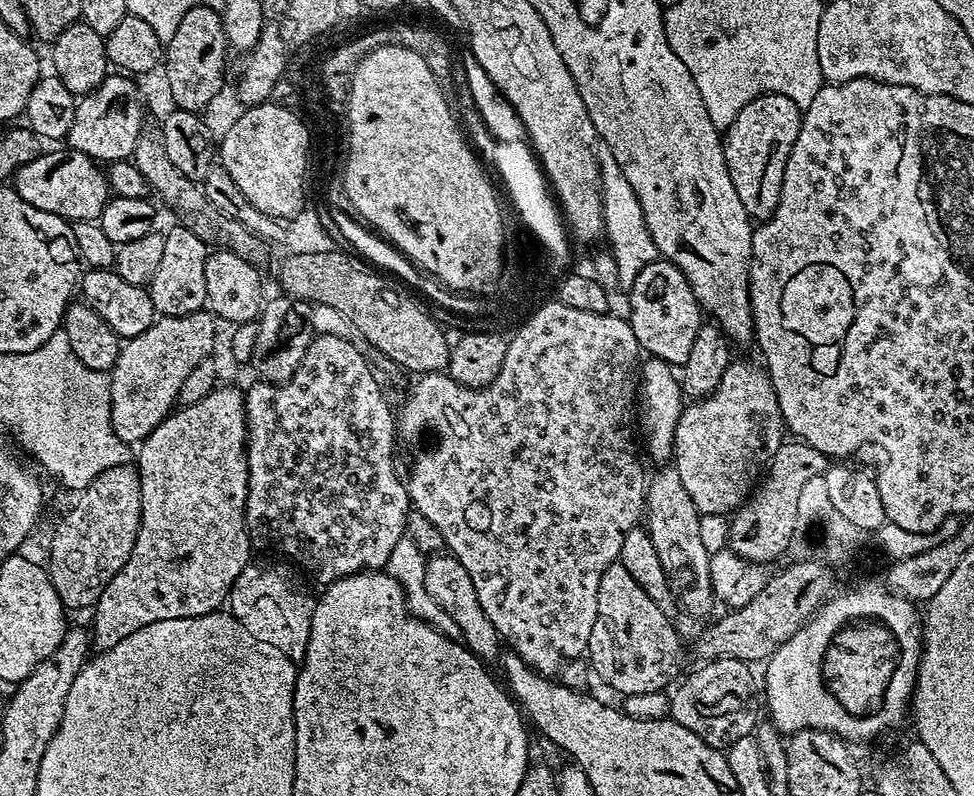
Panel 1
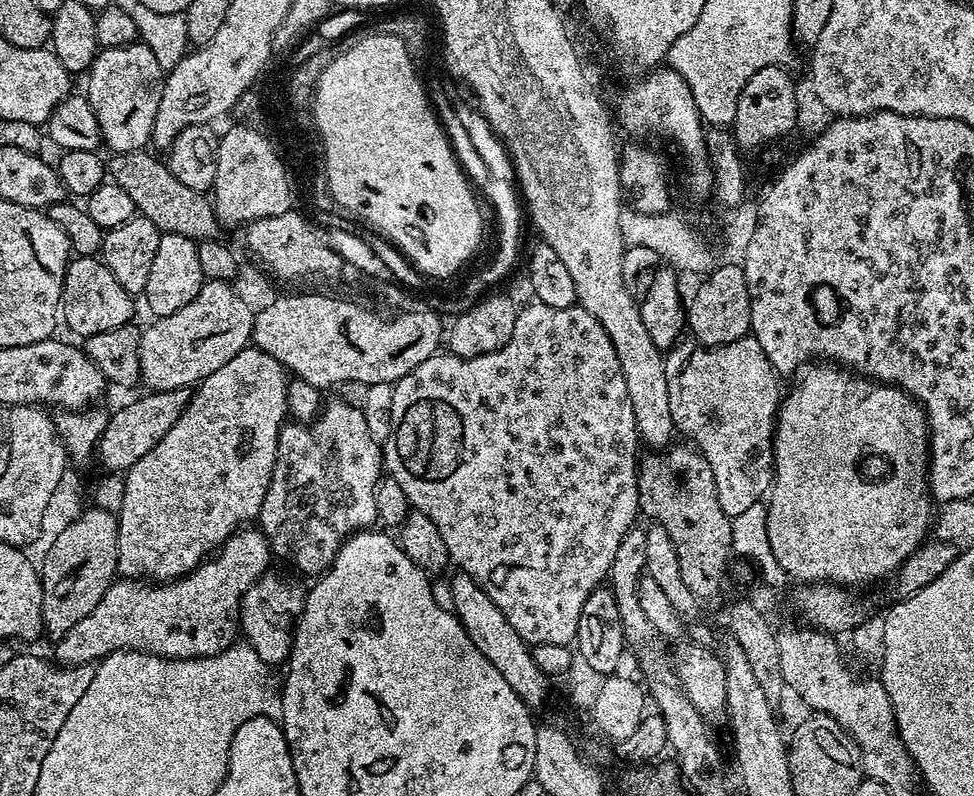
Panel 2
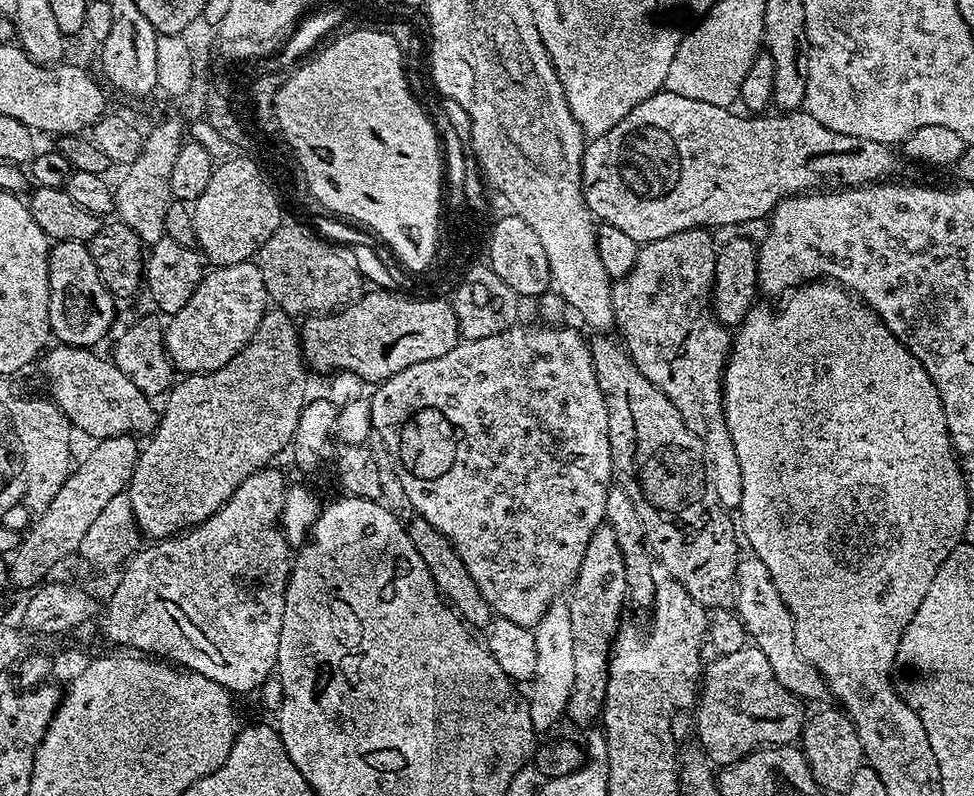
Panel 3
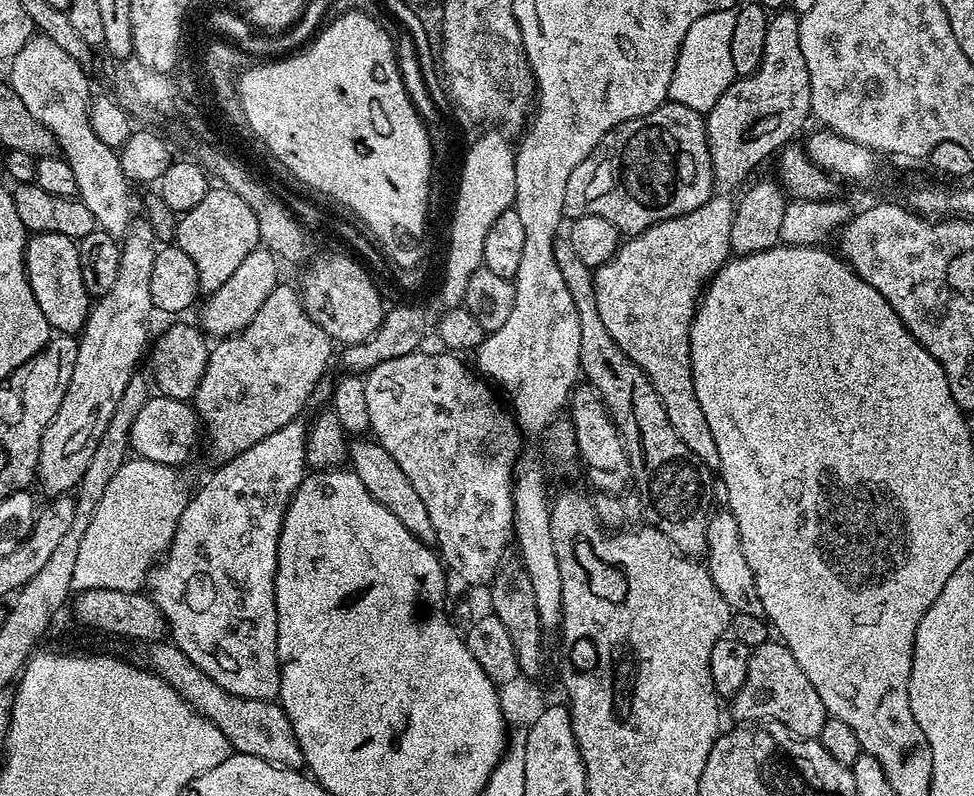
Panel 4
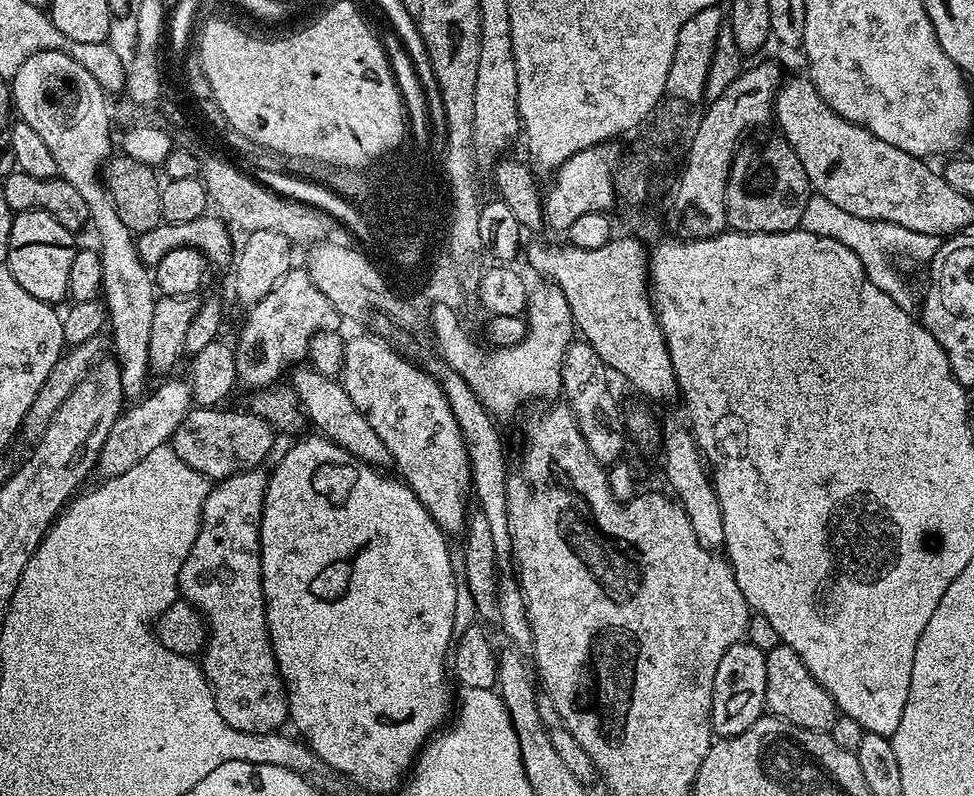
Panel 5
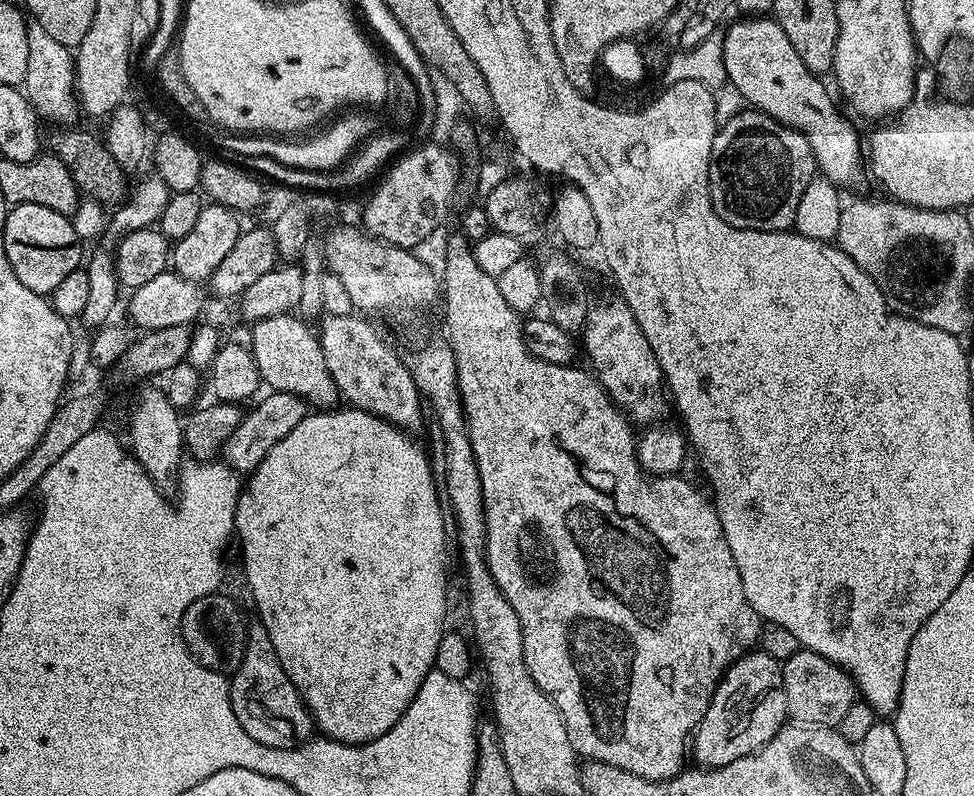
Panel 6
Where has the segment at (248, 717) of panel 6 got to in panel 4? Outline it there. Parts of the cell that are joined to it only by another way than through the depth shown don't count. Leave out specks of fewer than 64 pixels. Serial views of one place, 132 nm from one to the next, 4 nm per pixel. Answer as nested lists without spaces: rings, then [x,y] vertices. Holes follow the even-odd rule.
[[[303,419],[291,420],[282,430],[262,438],[250,450],[238,454],[232,460],[223,461],[220,468],[200,489],[191,493],[188,504],[182,510],[182,518],[176,523],[176,533],[171,542],[168,543],[166,555],[159,562],[152,565],[148,570],[146,581],[147,591],[152,601],[162,610],[164,619],[168,622],[167,635],[171,643],[177,644],[202,670],[217,684],[235,696],[242,698],[258,698],[259,700],[276,700],[280,694],[280,659],[276,653],[276,599],[274,598],[274,582],[276,581],[276,566],[278,564],[278,538],[282,530],[284,515],[288,509],[288,503],[298,490],[298,486],[304,481],[306,475],[306,442],[308,441],[308,424]]]

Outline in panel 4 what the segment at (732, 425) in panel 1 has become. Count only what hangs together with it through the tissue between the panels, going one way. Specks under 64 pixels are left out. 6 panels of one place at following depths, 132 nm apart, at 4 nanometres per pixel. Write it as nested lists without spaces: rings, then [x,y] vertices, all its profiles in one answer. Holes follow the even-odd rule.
[[[714,194],[702,206],[698,206],[698,210],[690,210],[690,214],[682,214],[669,220],[663,220],[654,226],[650,226],[644,232],[629,235],[621,243],[620,249],[606,263],[601,264],[599,268],[595,269],[594,272],[598,314],[602,314],[602,323],[606,326],[606,330],[610,330],[610,338],[614,338],[614,342],[618,342],[618,346],[622,351],[648,375],[648,381],[652,383],[654,390],[662,398],[662,406],[666,410],[666,418],[670,418],[670,426],[674,426],[674,434],[678,434],[678,438],[682,438],[682,442],[686,442],[686,446],[690,446],[692,453],[712,470],[719,469],[720,467],[720,463],[718,462],[718,446],[714,446],[714,434],[710,434],[710,426],[706,422],[706,414],[702,414],[702,406],[698,406],[698,394],[694,394],[694,378],[692,377],[692,363],[690,362],[690,330],[688,328],[692,325],[692,319],[696,316],[697,303],[704,289],[708,287],[709,280],[716,275],[716,272],[723,264],[728,263],[730,257],[733,255],[733,250],[730,246],[730,226],[732,225],[733,211],[733,197]]]

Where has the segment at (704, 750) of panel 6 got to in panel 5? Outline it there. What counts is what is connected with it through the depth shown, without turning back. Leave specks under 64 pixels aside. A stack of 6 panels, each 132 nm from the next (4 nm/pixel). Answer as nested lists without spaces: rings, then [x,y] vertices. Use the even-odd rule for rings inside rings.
[[[747,640],[731,644],[718,662],[711,691],[711,722],[715,735],[737,736],[751,728],[765,711],[766,658],[767,653]]]

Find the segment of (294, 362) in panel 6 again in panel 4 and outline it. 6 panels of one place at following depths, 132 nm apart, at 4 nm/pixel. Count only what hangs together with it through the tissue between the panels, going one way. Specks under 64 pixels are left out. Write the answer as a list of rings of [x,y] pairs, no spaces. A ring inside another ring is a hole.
[[[374,438],[353,439],[348,445],[347,459],[350,461],[350,471],[358,478],[358,482],[362,482],[362,486],[366,486],[370,498],[386,506],[386,510],[390,510],[390,514],[394,514],[394,518],[398,518],[398,522],[402,522],[402,526],[406,526],[406,530],[410,530],[410,534],[417,536],[422,543],[429,546],[436,544],[434,522],[430,522],[430,514],[426,514],[422,497],[418,495],[418,490],[414,490],[414,486],[410,486],[410,478],[402,474],[402,466],[390,458],[378,441]]]

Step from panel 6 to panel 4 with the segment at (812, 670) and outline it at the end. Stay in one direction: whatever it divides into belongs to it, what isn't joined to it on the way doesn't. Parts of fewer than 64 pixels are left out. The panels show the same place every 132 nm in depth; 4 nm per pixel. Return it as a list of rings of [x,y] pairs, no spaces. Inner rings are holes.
[[[769,642],[751,649],[745,681],[731,697],[730,703],[736,722],[777,720],[796,736],[805,738],[819,737],[825,720],[829,719],[822,698],[818,698],[818,690],[810,686],[810,678],[802,674],[802,666],[794,662],[794,654],[790,654],[783,642]]]

